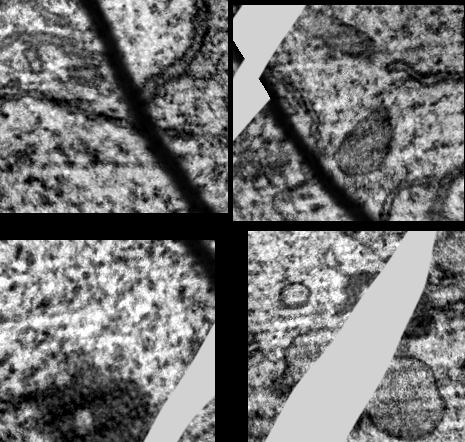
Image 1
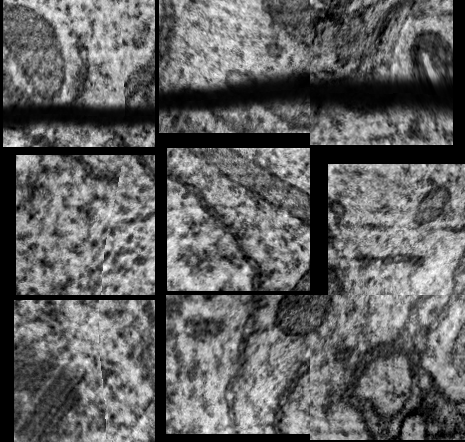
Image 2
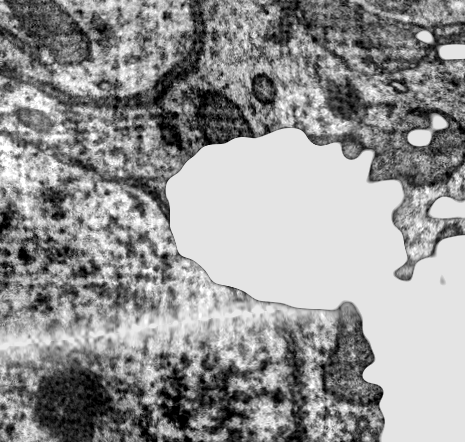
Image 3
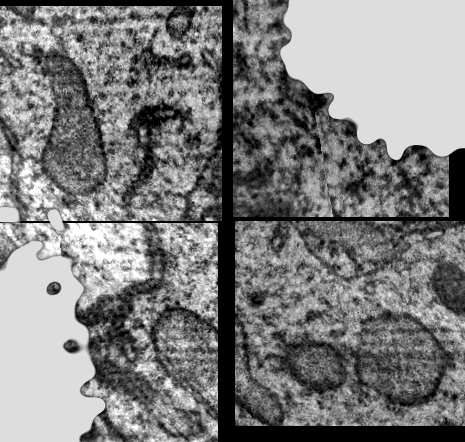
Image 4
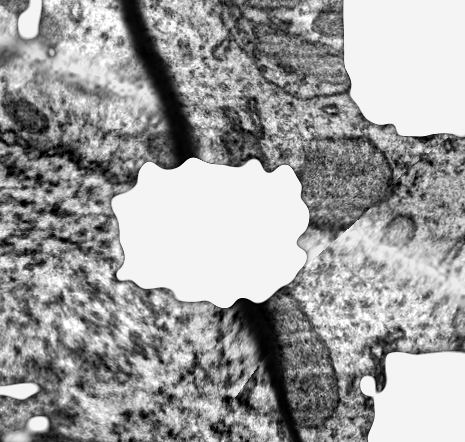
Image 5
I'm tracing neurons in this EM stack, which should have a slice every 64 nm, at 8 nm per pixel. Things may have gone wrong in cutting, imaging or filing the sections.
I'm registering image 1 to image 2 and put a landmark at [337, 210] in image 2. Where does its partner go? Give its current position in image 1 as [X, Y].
[394, 33]

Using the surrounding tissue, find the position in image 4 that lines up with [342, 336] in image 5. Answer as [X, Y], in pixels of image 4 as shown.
[115, 116]

